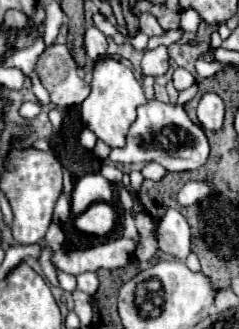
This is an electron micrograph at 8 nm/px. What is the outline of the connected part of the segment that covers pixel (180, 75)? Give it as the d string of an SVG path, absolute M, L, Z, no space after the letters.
M176 69L174 71L174 77L172 77L172 83L174 83L174 87L178 89L178 91L184 91L184 89L188 89L190 85L194 85L194 77L192 77L192 73L188 73L186 69Z

